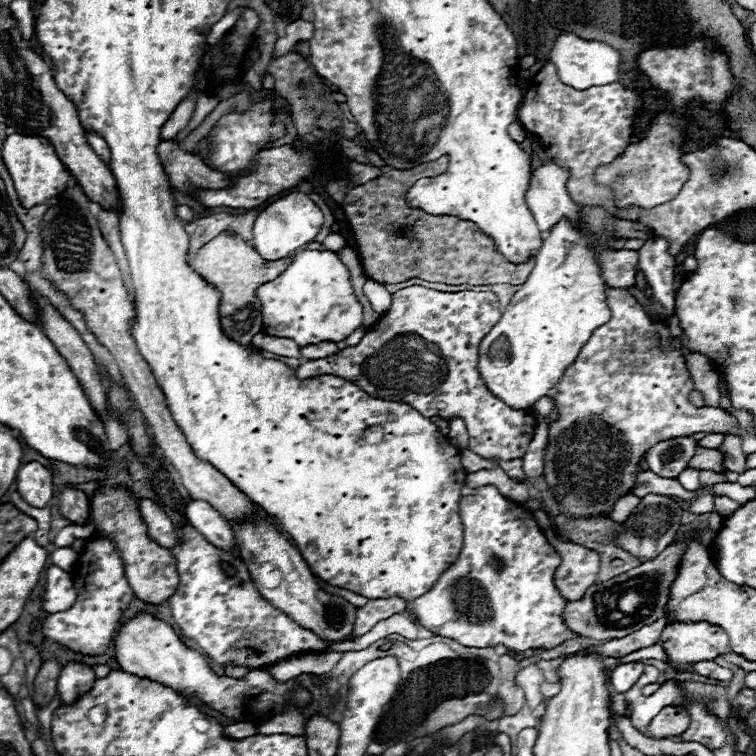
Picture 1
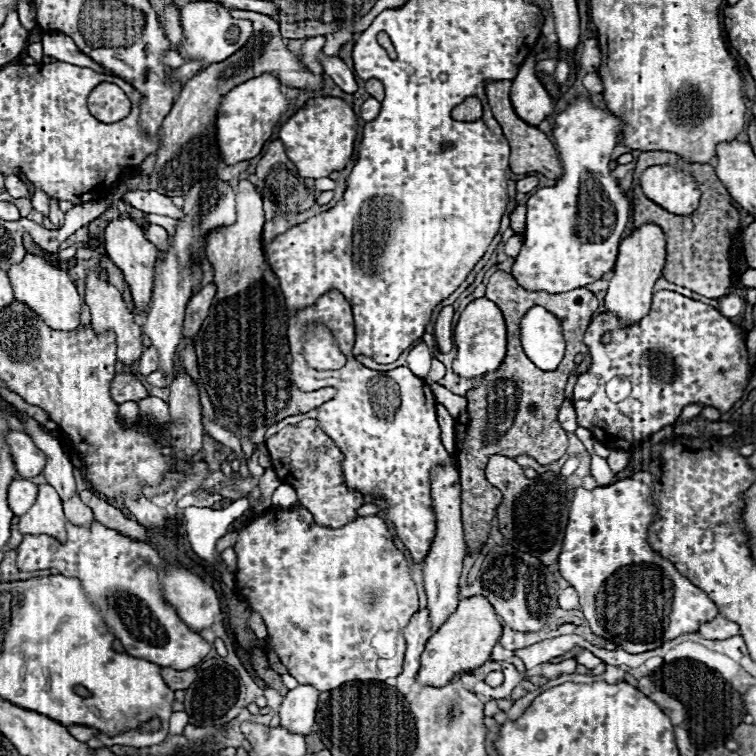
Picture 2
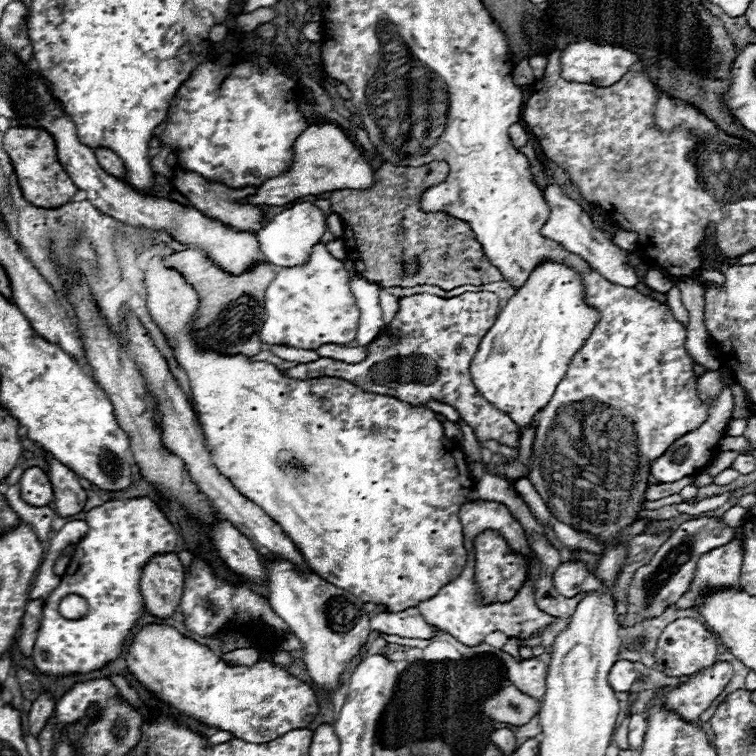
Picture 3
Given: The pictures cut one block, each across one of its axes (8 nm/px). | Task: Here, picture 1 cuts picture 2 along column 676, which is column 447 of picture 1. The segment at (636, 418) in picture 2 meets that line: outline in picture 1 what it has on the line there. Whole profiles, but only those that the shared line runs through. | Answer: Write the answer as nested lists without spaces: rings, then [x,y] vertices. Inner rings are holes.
[[[410,286],[404,290],[398,290],[392,294],[392,306],[390,310],[380,318],[380,322],[362,338],[360,344],[342,350],[342,354],[334,354],[330,358],[318,358],[318,360],[306,360],[300,364],[294,374],[296,378],[314,378],[322,374],[334,374],[340,378],[346,378],[360,386],[364,392],[368,392],[374,398],[382,400],[396,400],[406,402],[414,410],[418,410],[422,416],[460,416],[466,422],[468,436],[470,436],[470,450],[484,458],[522,458],[528,450],[530,438],[536,430],[536,418],[534,410],[512,410],[502,400],[494,398],[480,374],[478,374],[478,346],[482,338],[492,330],[494,322],[502,316],[500,302],[496,294],[492,292],[438,292],[424,286]]]

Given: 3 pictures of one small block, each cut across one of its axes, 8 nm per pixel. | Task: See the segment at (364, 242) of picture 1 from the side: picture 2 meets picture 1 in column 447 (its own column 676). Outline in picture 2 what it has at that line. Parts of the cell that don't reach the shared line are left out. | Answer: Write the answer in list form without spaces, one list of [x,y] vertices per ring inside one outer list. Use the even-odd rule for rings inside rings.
[[[642,152],[636,162],[636,168],[634,168],[632,210],[634,210],[634,226],[654,222],[664,230],[668,256],[666,256],[666,266],[664,266],[662,276],[668,282],[690,288],[706,298],[722,298],[730,292],[730,288],[732,288],[730,250],[732,250],[732,240],[740,234],[742,226],[740,226],[740,212],[732,206],[730,194],[726,192],[722,182],[716,178],[714,166],[690,164],[682,158],[678,158],[676,154],[668,154],[668,152]],[[658,164],[670,164],[670,166],[676,166],[678,170],[692,174],[698,188],[702,190],[702,202],[694,214],[676,216],[656,204],[652,204],[648,198],[644,198],[644,194],[640,190],[640,176],[648,166],[658,166]]]

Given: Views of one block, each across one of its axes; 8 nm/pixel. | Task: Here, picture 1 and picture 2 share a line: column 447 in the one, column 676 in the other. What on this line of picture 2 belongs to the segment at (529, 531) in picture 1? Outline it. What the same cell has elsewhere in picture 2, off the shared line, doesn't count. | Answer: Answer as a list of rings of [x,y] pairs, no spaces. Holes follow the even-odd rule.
[[[618,480],[610,486],[598,486],[594,490],[584,490],[576,488],[572,506],[570,506],[570,516],[568,516],[568,526],[562,542],[562,552],[558,556],[560,564],[560,574],[564,580],[570,582],[572,588],[578,590],[580,596],[580,610],[584,612],[586,622],[590,624],[592,632],[614,642],[636,642],[638,644],[652,644],[658,648],[664,638],[674,640],[682,634],[696,632],[700,624],[710,622],[716,618],[718,610],[714,602],[694,584],[690,584],[684,576],[678,574],[674,564],[670,564],[666,558],[658,556],[646,540],[646,530],[654,518],[654,506],[646,500],[646,496],[652,496],[650,486],[646,486],[640,480]],[[632,566],[632,576],[616,576],[620,568]],[[610,578],[610,590],[604,590]],[[596,594],[600,596],[600,606],[596,606]],[[668,614],[668,622],[666,622]]]

